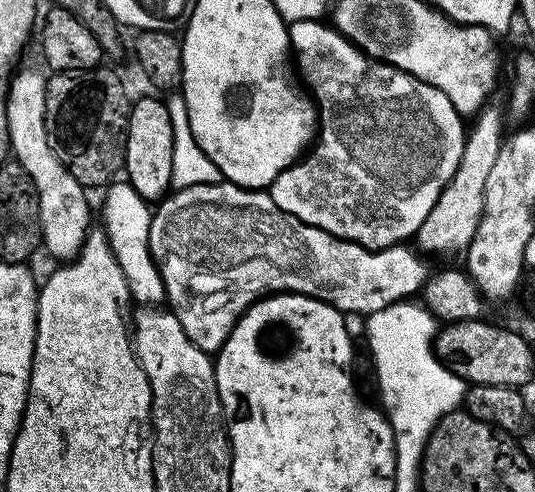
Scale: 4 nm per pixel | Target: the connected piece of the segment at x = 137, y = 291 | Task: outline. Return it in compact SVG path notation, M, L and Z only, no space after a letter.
M125 186L123 190L124 204L116 203L108 211L108 227L106 226L108 245L112 249L113 257L122 269L124 279L128 282L129 296L135 302L137 299L140 305L163 304L166 299L164 282L148 248L153 208L133 187Z

